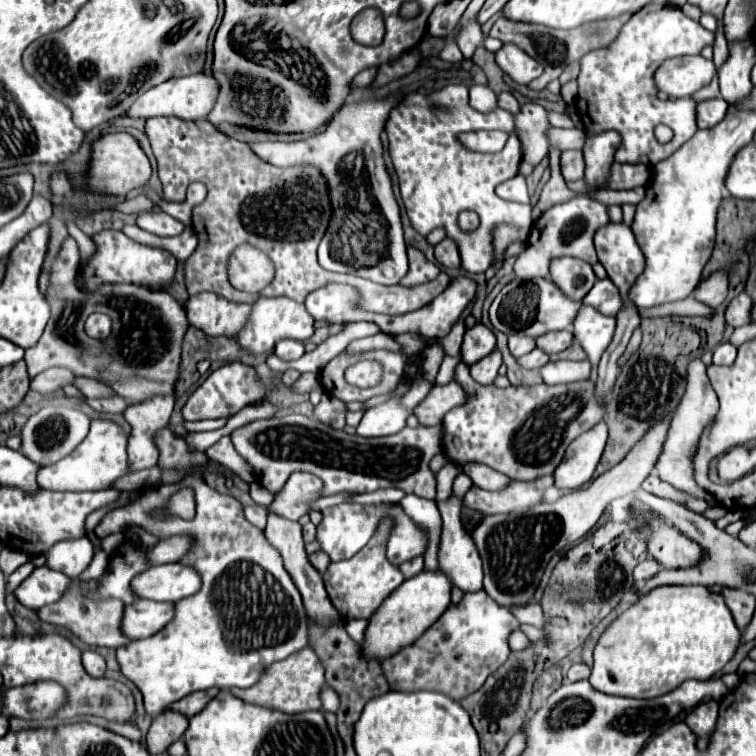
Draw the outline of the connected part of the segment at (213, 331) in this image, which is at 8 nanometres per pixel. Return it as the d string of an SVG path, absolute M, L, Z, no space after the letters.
M199 293L187 301L187 319L209 335L237 335L251 313L251 305L227 303L215 293Z

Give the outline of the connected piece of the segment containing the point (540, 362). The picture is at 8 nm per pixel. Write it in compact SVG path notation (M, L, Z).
M533 349L531 353L527 353L527 355L523 355L521 359L517 359L517 363L519 363L521 367L525 367L525 369L539 369L539 367L543 367L547 361L549 361L549 355L547 355L545 351L539 351L539 349Z

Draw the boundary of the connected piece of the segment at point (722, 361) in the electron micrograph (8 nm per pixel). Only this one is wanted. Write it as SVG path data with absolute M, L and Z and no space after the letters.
M721 343L713 351L713 363L715 365L731 365L735 361L735 355L737 355L737 347L735 345Z

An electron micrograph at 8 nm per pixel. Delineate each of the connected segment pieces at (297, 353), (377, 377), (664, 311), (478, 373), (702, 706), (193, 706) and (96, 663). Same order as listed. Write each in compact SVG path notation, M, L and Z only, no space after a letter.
M283 337L279 339L279 343L275 345L275 355L285 359L285 361L291 361L291 359L299 359L305 355L305 347L301 341L295 341L291 337Z
M359 361L353 365L353 385L373 387L381 381L381 367L375 361Z
M687 297L683 301L677 301L677 303L667 303L667 305L661 305L661 307L653 307L651 309L651 315L705 315L709 317L715 309L707 307L705 303L701 301L695 301L693 297Z
M493 351L491 355L487 355L487 359L481 359L479 363L475 363L471 367L471 377L479 383L479 385L493 385L497 371L501 367L501 353Z
M705 701L705 703L699 703L685 719L687 727L695 733L697 737L697 749L699 751L705 751L709 747L709 741L711 741L711 735L715 731L715 725L717 725L717 701Z
M213 687L213 689L205 689L205 691L195 691L195 693L179 699L179 701L175 701L175 703L171 705L171 709L183 713L185 717L193 717L193 715L201 713L201 711L207 707L207 703L209 703L217 693L219 693L219 689L215 689L215 687Z
M85 651L83 653L83 667L91 677L103 677L105 675L105 659L97 651Z

